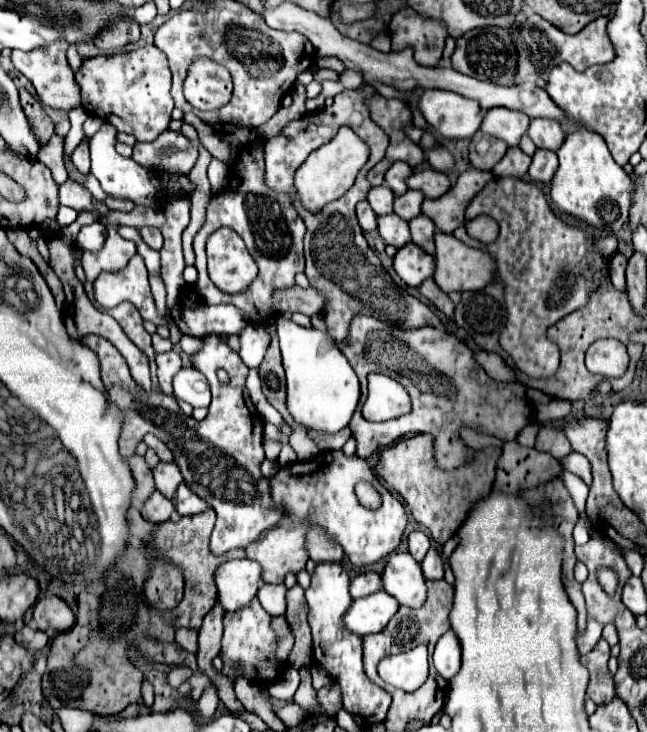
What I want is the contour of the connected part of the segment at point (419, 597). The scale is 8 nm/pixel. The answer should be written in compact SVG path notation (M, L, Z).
M404 551L392 553L382 571L382 587L400 605L420 607L426 601L426 585L420 563Z

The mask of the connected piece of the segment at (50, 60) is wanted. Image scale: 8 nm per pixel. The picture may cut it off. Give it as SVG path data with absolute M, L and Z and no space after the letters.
M56 41L50 47L36 49L36 51L30 51L30 53L14 49L12 51L12 63L26 79L30 79L30 83L34 85L34 89L36 89L36 93L38 93L38 97L44 105L70 111L72 107L80 105L80 93L78 93L80 87L76 85L74 73L70 69L68 61L66 61L66 49L68 49L66 41Z

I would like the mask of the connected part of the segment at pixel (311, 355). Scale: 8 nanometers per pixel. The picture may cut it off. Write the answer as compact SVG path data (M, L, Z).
M278 319L276 321L276 335L280 341L280 351L284 359L284 371L286 371L286 383L288 383L288 395L286 395L286 407L296 423L302 423L308 431L318 433L338 433L344 429L358 405L360 399L360 385L354 369L350 367L348 359L342 355L342 351L336 347L334 339L318 329L304 329L296 325L290 319Z

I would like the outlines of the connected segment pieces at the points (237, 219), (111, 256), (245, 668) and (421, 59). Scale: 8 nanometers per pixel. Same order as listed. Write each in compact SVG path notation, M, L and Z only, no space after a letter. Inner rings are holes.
M256 139L254 143L246 145L238 161L234 161L228 187L212 197L206 213L206 223L194 237L194 253L196 253L194 265L198 269L198 281L194 287L198 295L204 299L204 303L232 303L246 313L250 323L266 325L270 319L274 319L272 293L294 287L296 273L304 271L304 253L302 253L304 233L306 225L298 215L298 211L294 209L292 197L286 197L286 193L276 193L264 185L264 141ZM220 227L232 227L244 239L244 243L248 245L248 253L254 257L260 269L256 281L250 285L246 293L226 295L208 277L204 245L208 235Z
M108 225L108 233L106 233L106 243L102 247L102 251L90 253L86 251L82 255L82 267L86 273L86 283L84 289L88 293L88 289L92 289L94 279L108 271L108 273L118 273L120 269L124 269L128 265L128 261L136 255L136 245L134 241L126 241L116 233L114 225Z
M254 599L246 609L226 613L224 617L224 637L222 637L222 659L224 659L224 669L222 673L234 679L236 675L244 675L248 681L262 681L264 685L270 685L276 681L284 665L274 659L274 649L276 649L276 637L274 631L270 629L270 615L262 609L258 599ZM240 663L240 671L232 671L232 665Z
M402 7L390 21L392 51L402 51L406 47L414 49L414 59L420 65L436 67L448 29L440 19L430 19L416 13L412 7Z

